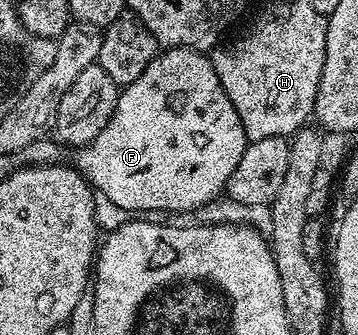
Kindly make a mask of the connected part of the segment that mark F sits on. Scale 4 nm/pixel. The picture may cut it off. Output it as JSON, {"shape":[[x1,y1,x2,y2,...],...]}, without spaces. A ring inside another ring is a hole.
{"shape":[[169,47,160,50,155,59,149,61,145,73,141,73,141,77,137,77,137,81,126,84,120,90,117,109,113,113,113,117,109,117,109,125,105,125,105,129,101,129,101,133,97,133,97,137,92,143,78,148,74,152,75,160,73,160,73,163,79,174,91,184,92,188,102,198,104,195,123,211,135,211,131,213,195,211,198,207,204,206,203,208,206,208,226,192,226,183,229,181,229,177,233,175,233,169,236,169,237,163,241,160,248,144,247,134,241,125,241,117,237,117,237,109,233,109,233,101,229,101,225,89,221,89,221,81,217,81,217,73,213,69,210,58,201,51,185,49,184,47]]}

